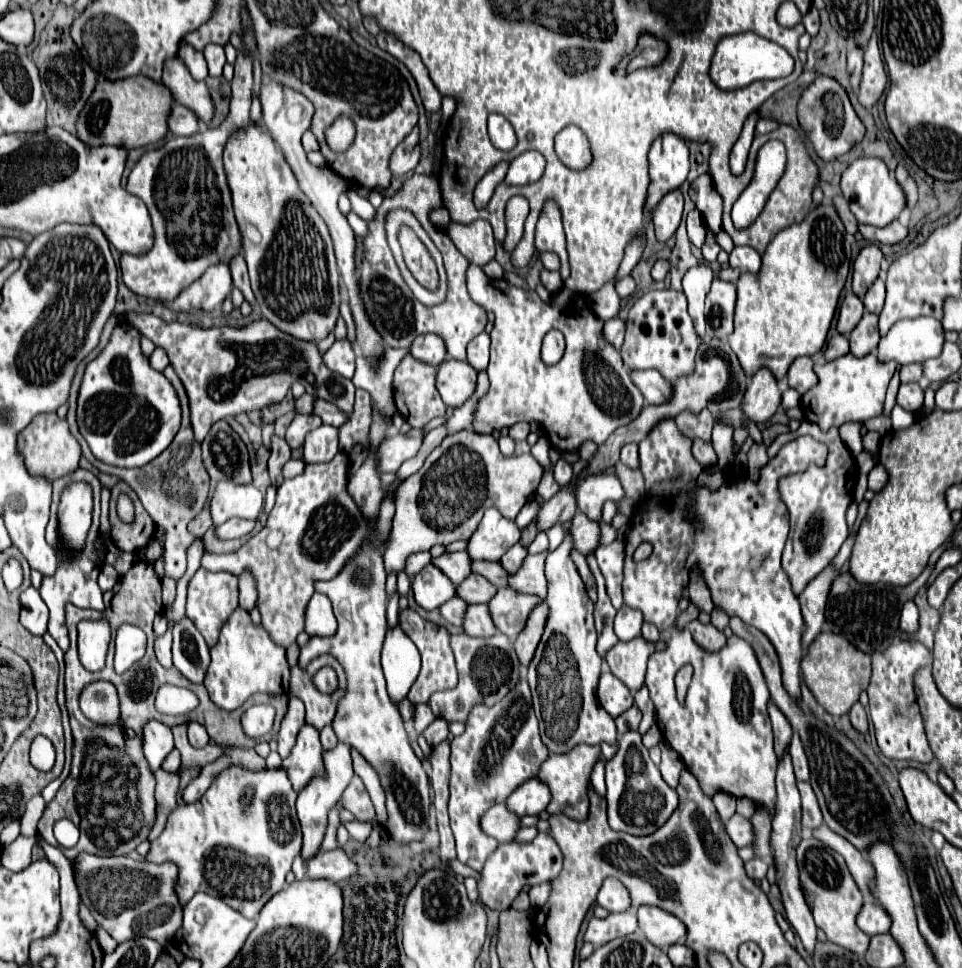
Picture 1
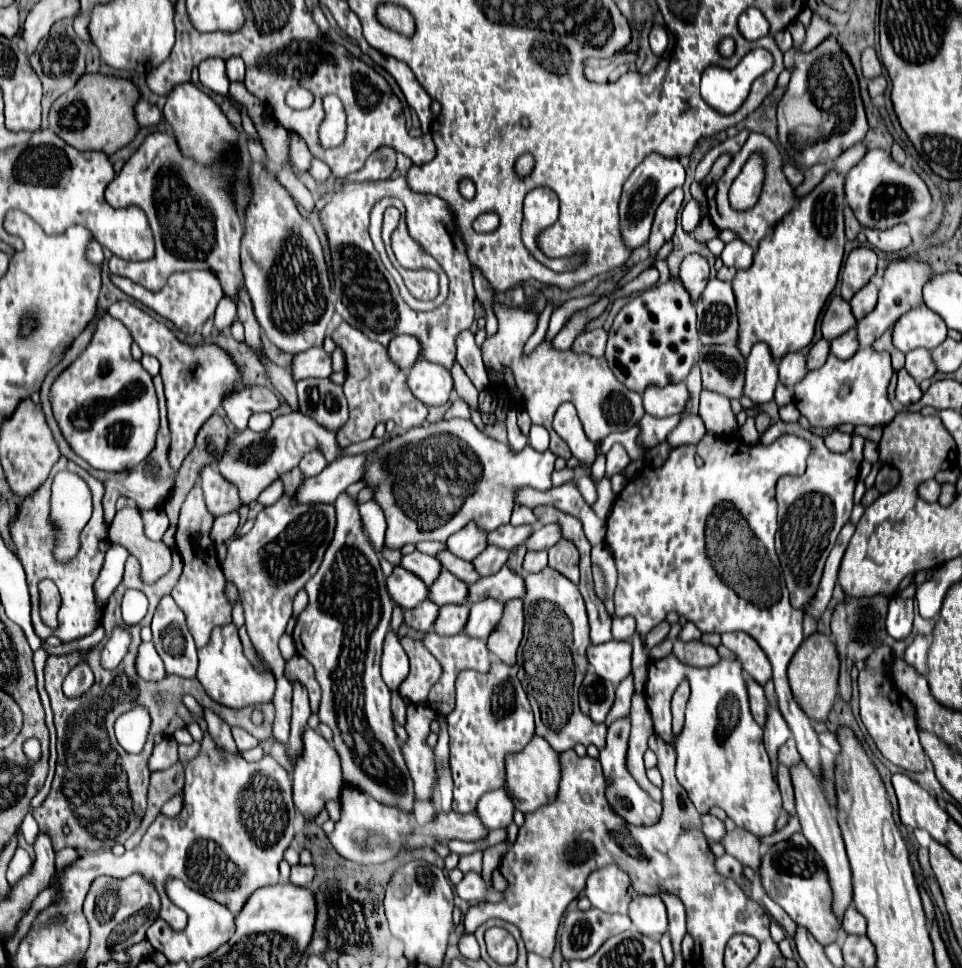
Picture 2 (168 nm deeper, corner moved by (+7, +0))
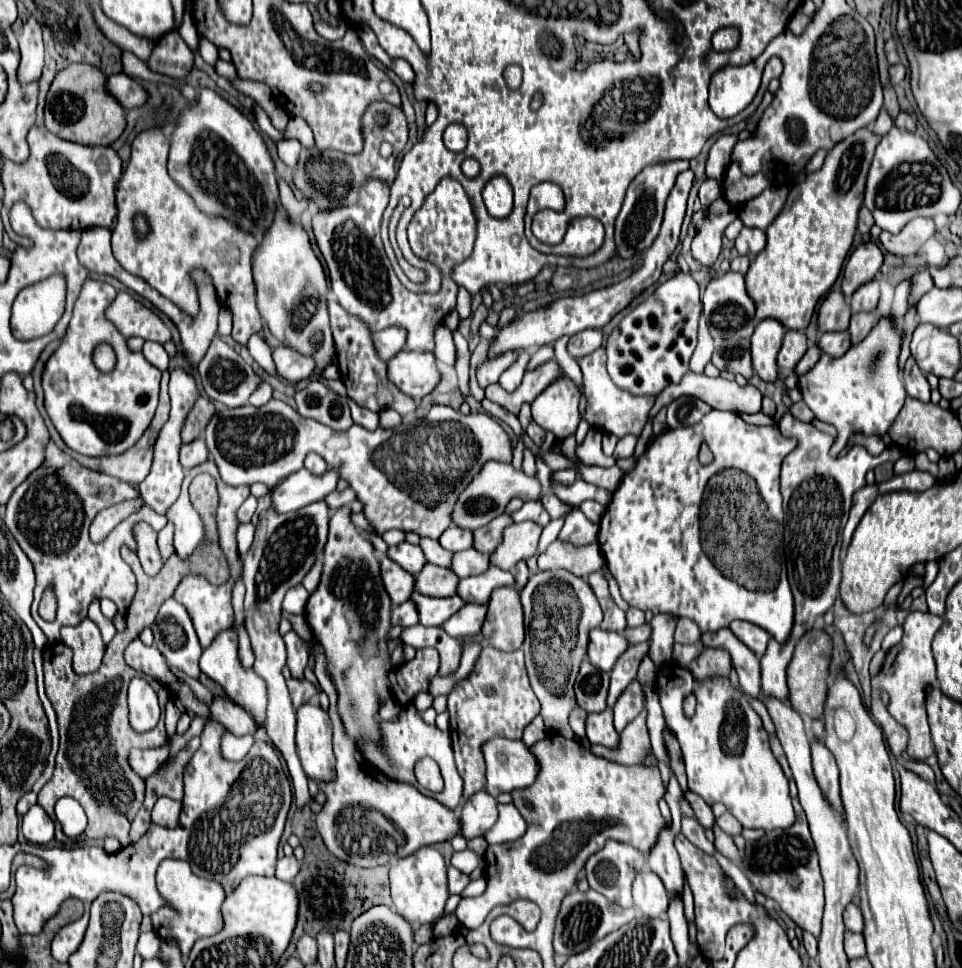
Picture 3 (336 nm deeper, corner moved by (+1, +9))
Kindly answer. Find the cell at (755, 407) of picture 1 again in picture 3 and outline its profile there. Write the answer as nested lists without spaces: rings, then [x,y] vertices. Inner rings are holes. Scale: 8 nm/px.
[[[776,319],[760,321],[758,327],[754,329],[754,335],[752,335],[754,373],[766,383],[774,383],[778,379],[776,357],[778,357],[784,333],[786,333],[784,327],[776,323]]]

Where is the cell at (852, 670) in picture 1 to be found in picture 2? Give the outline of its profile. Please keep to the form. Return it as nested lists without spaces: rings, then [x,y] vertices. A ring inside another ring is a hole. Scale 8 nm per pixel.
[[[816,632],[812,636],[808,636],[798,652],[794,654],[790,666],[788,666],[788,682],[794,694],[794,700],[798,702],[798,706],[804,710],[804,714],[810,720],[818,720],[824,722],[828,718],[828,712],[838,696],[838,652],[834,648],[834,644],[830,642],[828,636]]]

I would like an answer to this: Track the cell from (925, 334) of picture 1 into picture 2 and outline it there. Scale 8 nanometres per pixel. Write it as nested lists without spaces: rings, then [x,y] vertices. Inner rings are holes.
[[[920,304],[906,312],[896,324],[892,332],[892,342],[898,350],[904,354],[912,348],[936,348],[946,340],[946,322],[940,318],[940,314],[932,312],[926,304]]]

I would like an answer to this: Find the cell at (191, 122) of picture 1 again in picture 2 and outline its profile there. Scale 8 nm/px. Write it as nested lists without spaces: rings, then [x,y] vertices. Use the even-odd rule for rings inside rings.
[[[140,98],[140,100],[136,102],[134,114],[136,114],[136,122],[138,122],[140,126],[156,126],[156,124],[160,122],[160,118],[162,118],[162,112],[158,110],[158,106],[150,104],[150,102],[144,100],[144,98]]]

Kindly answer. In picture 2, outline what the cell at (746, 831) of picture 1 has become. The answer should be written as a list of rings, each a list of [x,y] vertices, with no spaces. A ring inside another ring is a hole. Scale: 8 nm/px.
[[[704,814],[702,816],[702,832],[710,842],[718,842],[726,830],[724,830],[724,822],[720,822],[718,818],[714,818],[712,814]]]

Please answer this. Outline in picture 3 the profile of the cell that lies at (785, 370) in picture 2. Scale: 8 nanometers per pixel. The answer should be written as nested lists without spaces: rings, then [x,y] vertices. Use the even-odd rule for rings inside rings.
[[[786,331],[782,349],[778,353],[778,365],[784,369],[794,371],[798,361],[804,357],[808,345],[806,345],[806,335],[800,331]]]

